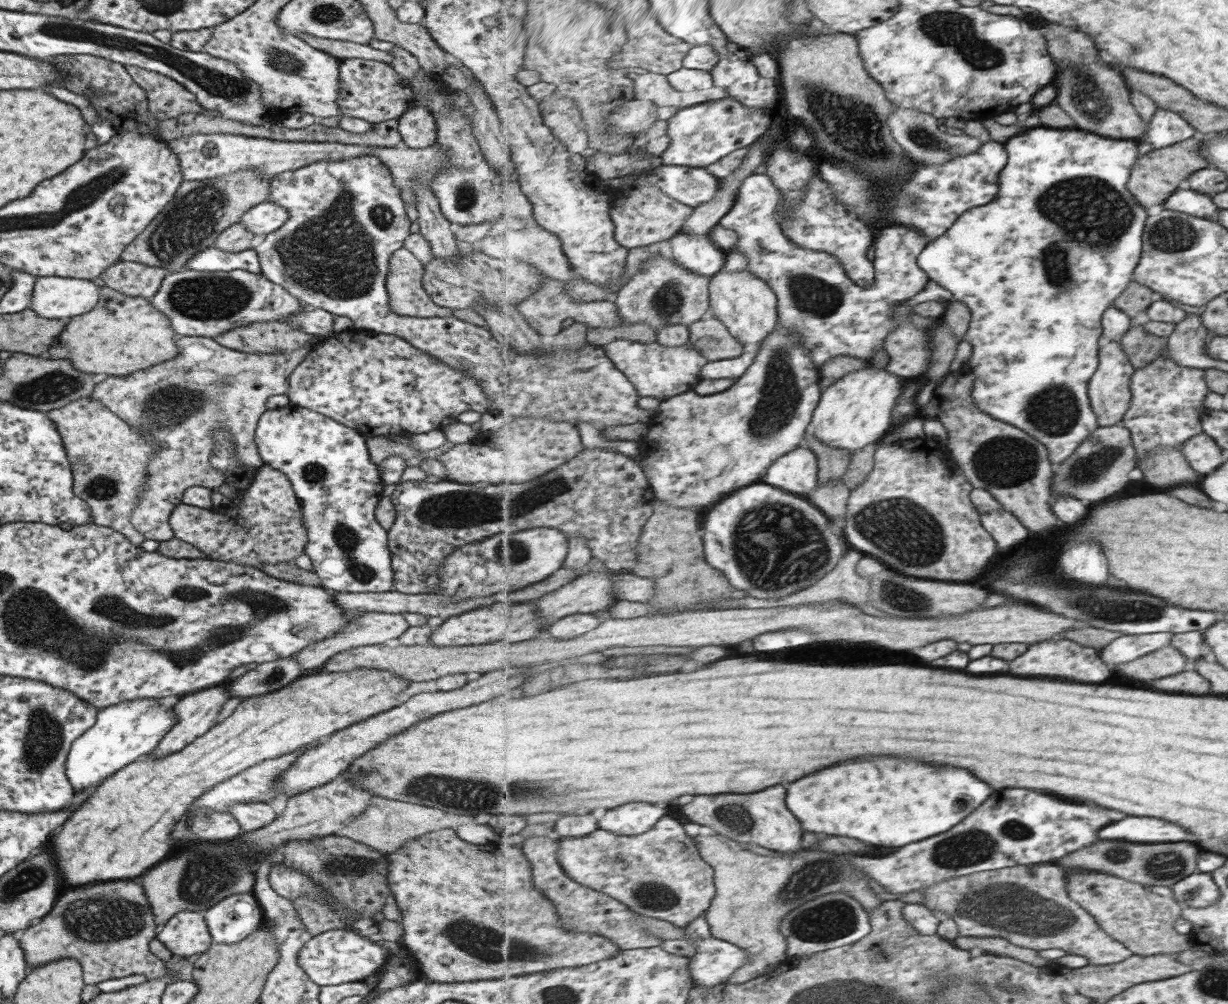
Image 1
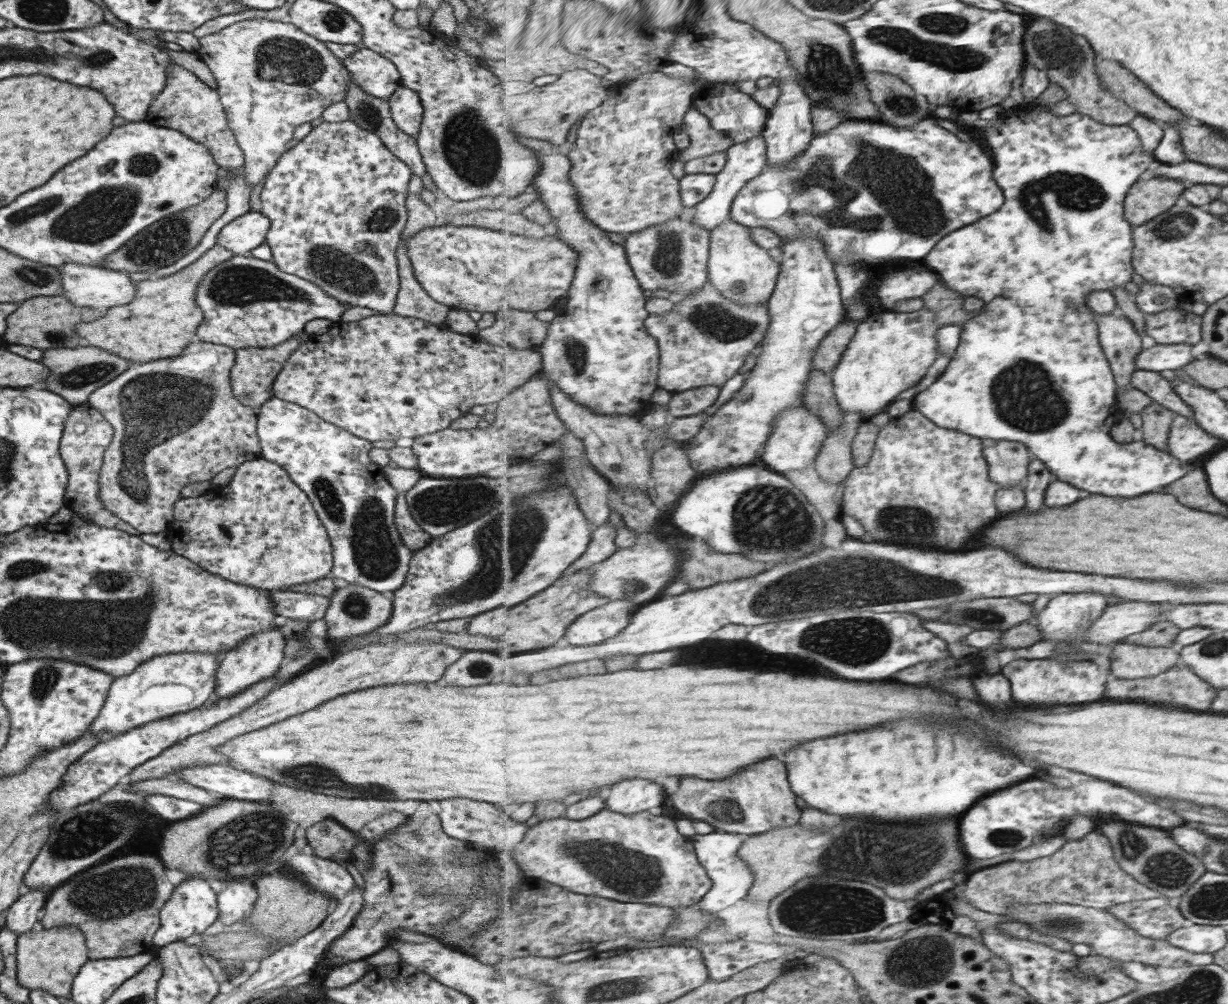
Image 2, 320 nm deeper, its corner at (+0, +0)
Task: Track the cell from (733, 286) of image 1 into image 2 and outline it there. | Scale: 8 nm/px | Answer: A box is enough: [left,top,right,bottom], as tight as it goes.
[710,216,781,305]

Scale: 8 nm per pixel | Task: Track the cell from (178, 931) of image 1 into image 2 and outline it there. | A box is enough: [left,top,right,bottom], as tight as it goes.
[152,877,217,948]

